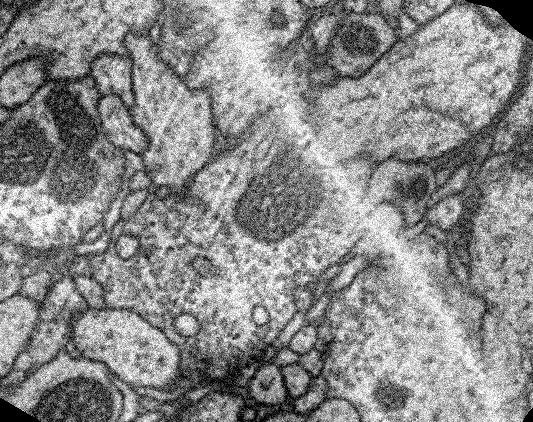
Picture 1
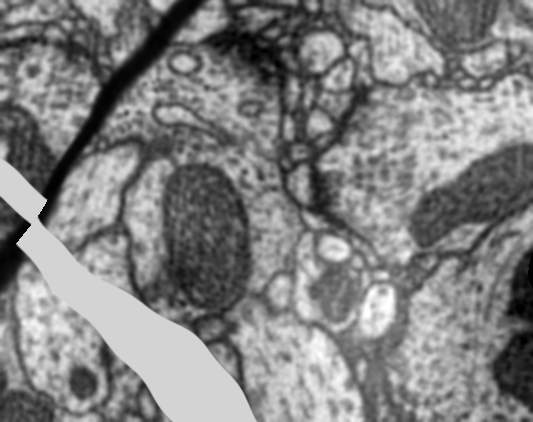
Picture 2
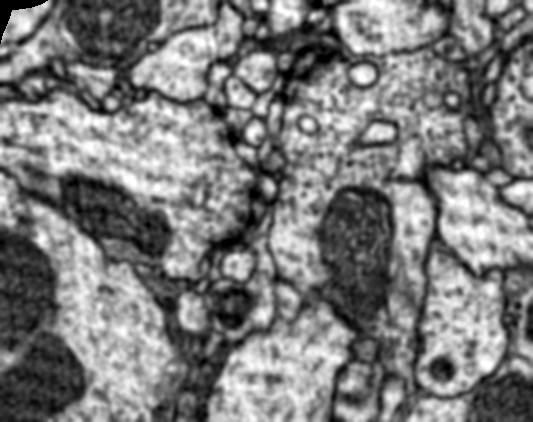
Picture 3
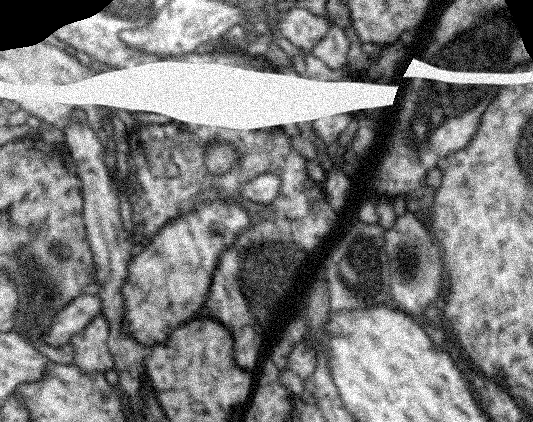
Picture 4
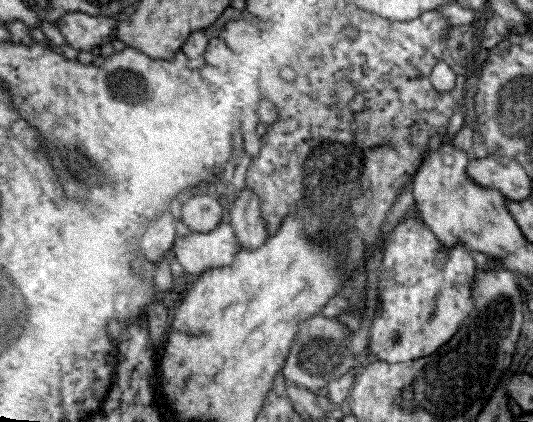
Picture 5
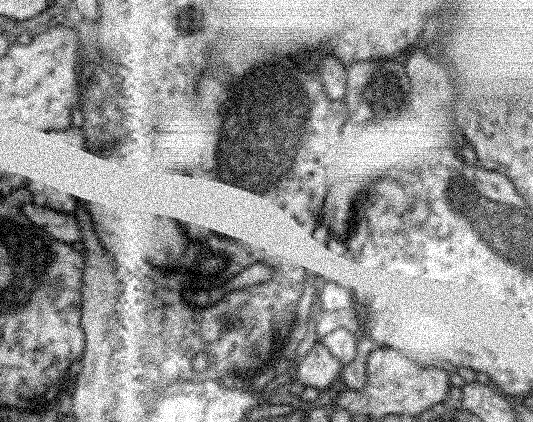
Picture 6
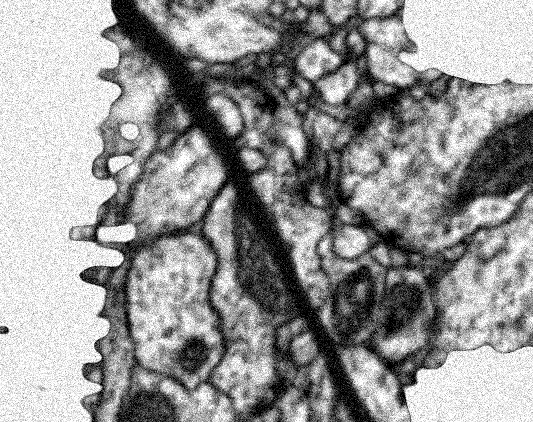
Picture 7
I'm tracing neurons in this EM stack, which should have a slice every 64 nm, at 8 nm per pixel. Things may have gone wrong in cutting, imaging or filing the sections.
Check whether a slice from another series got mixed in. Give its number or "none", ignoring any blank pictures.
none

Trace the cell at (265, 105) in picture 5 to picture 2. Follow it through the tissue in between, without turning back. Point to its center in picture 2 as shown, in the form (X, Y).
(297, 152)

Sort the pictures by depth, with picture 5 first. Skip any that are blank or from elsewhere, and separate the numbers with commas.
5, 1, 3, 2, 6, 4, 7

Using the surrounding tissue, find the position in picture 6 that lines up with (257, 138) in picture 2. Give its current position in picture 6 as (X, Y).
(284, 276)

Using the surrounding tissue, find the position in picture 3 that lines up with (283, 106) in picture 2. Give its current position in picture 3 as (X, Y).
(283, 120)

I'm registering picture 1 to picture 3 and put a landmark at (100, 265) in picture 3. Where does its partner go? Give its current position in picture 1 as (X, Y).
(495, 300)

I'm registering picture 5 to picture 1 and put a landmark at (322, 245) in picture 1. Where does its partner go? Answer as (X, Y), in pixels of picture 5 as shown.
(271, 165)

